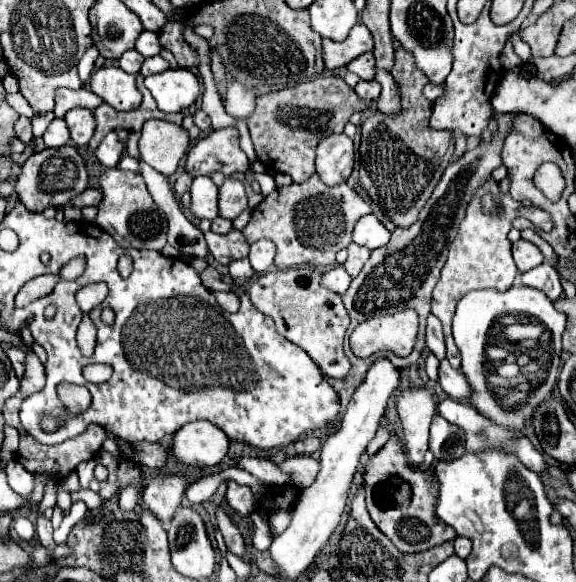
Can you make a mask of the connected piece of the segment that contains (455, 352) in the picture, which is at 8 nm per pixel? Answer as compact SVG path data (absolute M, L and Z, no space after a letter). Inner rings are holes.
M489 179L473 197L473 201L467 207L467 215L459 225L459 233L453 239L451 247L449 247L449 259L445 263L445 267L441 269L441 279L437 281L435 289L433 289L433 299L431 299L431 313L443 323L443 333L445 333L445 347L447 347L447 359L451 363L451 367L461 367L461 355L459 349L453 341L451 335L451 319L455 313L455 305L459 303L459 299L473 291L473 289L485 289L485 287L493 287L499 291L505 291L513 285L515 275L517 275L517 267L515 261L511 257L511 245L507 239L507 233L511 229L511 221L515 217L525 216L529 219L535 228L541 231L551 231L553 223L551 223L551 215L535 205L523 207L521 203L513 201L511 195L503 195L499 191L499 185ZM491 193L493 199L499 205L499 213L497 215L489 215L483 211L483 195Z

